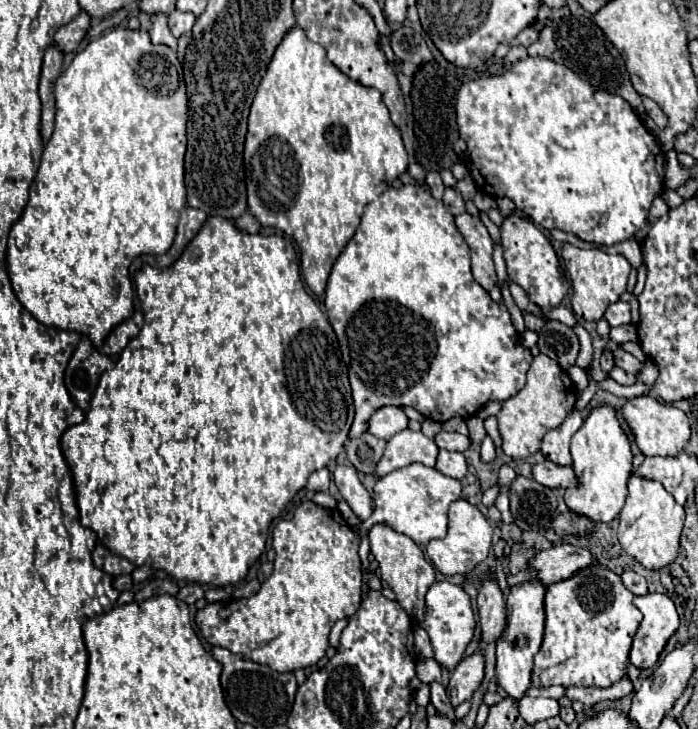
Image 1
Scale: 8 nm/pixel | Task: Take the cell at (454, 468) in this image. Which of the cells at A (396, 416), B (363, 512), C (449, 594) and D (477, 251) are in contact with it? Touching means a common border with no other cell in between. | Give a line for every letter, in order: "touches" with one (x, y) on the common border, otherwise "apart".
A: apart
B: apart
C: apart
D: apart

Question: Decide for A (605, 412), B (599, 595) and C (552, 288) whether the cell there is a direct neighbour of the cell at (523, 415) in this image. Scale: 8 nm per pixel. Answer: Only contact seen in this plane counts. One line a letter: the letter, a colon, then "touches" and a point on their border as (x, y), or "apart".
A: apart
B: apart
C: apart

